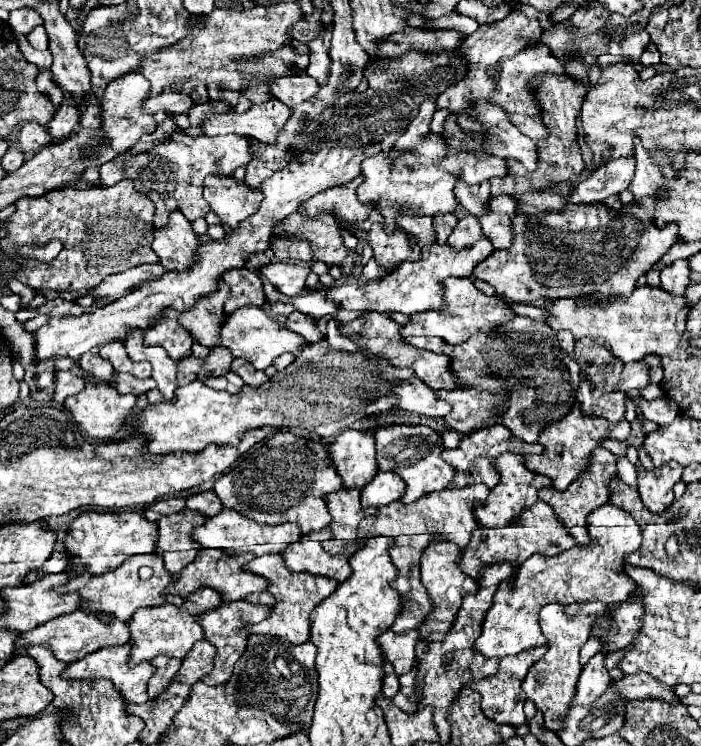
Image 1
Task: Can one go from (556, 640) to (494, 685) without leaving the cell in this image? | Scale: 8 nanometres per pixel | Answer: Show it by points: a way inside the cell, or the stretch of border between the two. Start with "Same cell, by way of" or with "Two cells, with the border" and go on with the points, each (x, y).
Two cells, with the border (526, 699), (526, 694), (521, 688), (523, 680), (529, 668), (545, 655), (548, 648), (547, 645)

